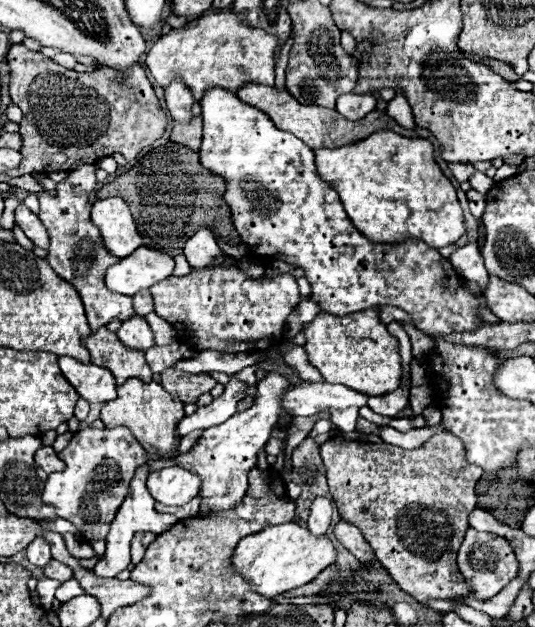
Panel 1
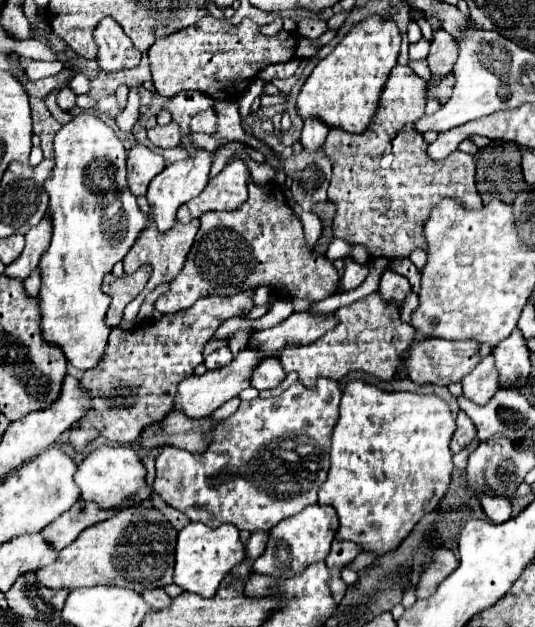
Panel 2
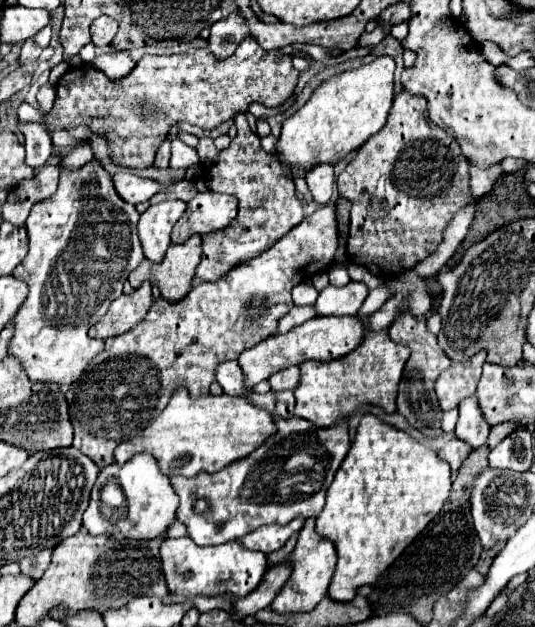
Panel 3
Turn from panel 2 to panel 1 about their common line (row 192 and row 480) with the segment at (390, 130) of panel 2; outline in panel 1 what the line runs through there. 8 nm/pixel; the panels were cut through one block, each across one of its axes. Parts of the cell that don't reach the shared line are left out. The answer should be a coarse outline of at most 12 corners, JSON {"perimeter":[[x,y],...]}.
{"perimeter":[[450,432],[320,446],[342,520],[426,608],[456,552],[482,468]]}

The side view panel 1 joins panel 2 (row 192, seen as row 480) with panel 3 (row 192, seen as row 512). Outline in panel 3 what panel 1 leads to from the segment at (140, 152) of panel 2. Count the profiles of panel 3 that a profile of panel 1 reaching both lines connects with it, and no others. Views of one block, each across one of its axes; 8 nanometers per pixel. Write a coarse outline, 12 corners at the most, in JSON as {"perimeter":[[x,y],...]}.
{"perimeter":[[130,170],[112,176],[114,188],[128,204],[148,202],[170,184],[140,178]]}

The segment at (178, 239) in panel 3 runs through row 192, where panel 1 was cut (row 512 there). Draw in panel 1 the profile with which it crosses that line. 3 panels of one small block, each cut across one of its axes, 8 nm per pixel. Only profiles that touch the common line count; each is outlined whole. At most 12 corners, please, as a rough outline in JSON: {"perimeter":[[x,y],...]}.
{"perimeter":[[270,372],[252,408],[204,430],[198,518],[236,508],[290,388]]}

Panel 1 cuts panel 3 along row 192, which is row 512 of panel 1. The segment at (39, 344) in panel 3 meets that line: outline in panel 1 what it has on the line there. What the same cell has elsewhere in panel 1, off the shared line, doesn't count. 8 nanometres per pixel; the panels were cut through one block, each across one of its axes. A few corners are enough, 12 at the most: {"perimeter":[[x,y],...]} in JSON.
{"perimeter":[[124,426],[84,428],[42,502],[104,540],[148,452]]}

